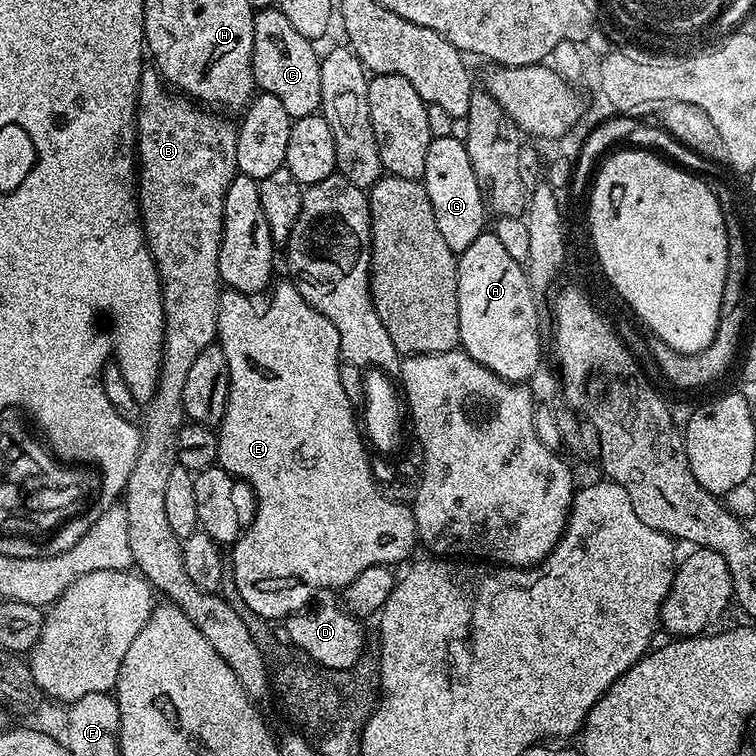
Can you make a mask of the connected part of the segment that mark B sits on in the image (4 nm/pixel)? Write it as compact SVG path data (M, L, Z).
M145 70L141 72L140 90L136 98L138 219L144 229L144 243L148 245L148 253L154 258L156 269L160 275L160 289L164 292L164 358L160 362L160 383L156 389L155 396L152 397L150 403L147 405L147 408L149 407L148 413L144 416L144 424L142 423L140 453L134 462L134 470L130 470L130 478L124 487L122 503L126 510L126 522L130 526L130 554L132 555L132 563L135 571L143 576L159 595L161 592L161 594L164 595L161 597L163 597L165 601L178 606L178 610L182 610L182 614L186 614L186 618L190 618L190 622L194 622L194 626L198 630L202 630L202 638L206 638L206 642L210 642L210 646L214 646L214 650L218 650L218 655L222 657L222 662L226 662L226 666L230 666L230 670L234 670L234 674L238 674L238 682L242 682L242 686L246 690L248 697L251 698L253 702L261 702L260 700L264 700L267 696L270 696L270 669L268 663L264 660L262 650L258 650L258 642L254 642L254 634L250 634L246 622L242 622L242 618L238 618L238 614L234 614L234 610L224 601L223 596L214 592L203 592L198 586L194 586L194 582L190 582L190 574L186 574L186 562L182 562L183 543L174 534L174 529L170 527L170 521L166 519L166 482L170 478L170 470L174 470L174 466L176 465L178 434L182 431L186 423L184 403L182 402L182 390L186 386L186 374L190 374L190 366L194 366L194 358L198 358L198 354L202 354L202 350L206 350L206 346L210 346L217 339L216 323L218 322L218 302L220 301L222 291L222 281L220 271L218 270L218 250L220 249L222 230L224 229L224 199L226 198L226 190L230 186L230 182L238 174L236 171L237 125L233 123L233 121L231 124L230 121L223 120L220 116L223 115L217 114L215 111L193 102L183 94L177 94L175 91L169 90L164 81L161 80L159 72L155 70Z

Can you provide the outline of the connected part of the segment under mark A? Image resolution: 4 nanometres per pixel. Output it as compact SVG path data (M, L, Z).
M485 230L480 233L474 242L465 252L459 253L456 266L456 277L458 278L458 322L460 323L460 342L463 351L468 353L470 358L474 358L482 366L489 368L494 374L509 382L528 382L528 379L536 372L536 367L540 364L540 316L536 313L536 296L531 284L528 283L528 273L525 265L519 260L510 258L510 253L498 242L495 231Z

